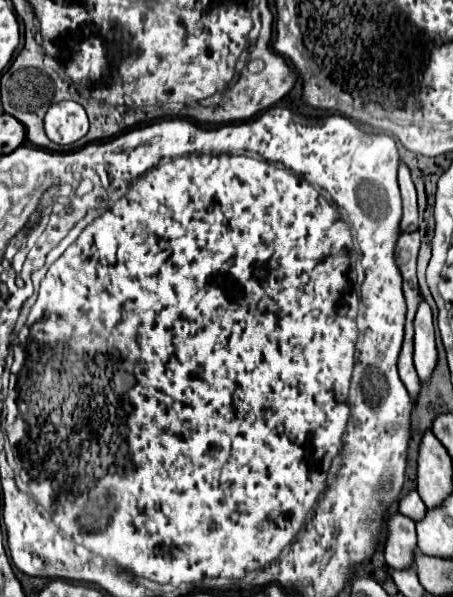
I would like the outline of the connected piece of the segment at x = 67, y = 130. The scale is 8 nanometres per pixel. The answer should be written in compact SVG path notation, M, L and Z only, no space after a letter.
M67 100L53 104L45 114L45 132L57 144L71 144L85 136L89 120L81 104Z

